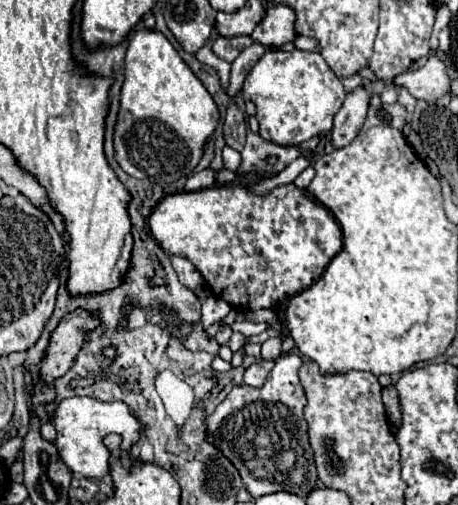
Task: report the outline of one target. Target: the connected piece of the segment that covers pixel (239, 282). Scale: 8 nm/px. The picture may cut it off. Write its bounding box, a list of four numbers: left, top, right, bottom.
[149,183,343,311]

